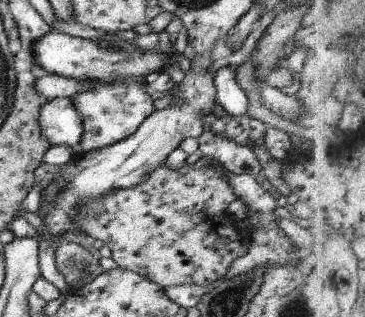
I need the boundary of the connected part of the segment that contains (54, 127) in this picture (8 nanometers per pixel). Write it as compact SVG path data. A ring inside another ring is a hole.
M64 97L61 101L44 102L39 110L38 126L49 148L64 145L78 150L83 126L72 99Z

